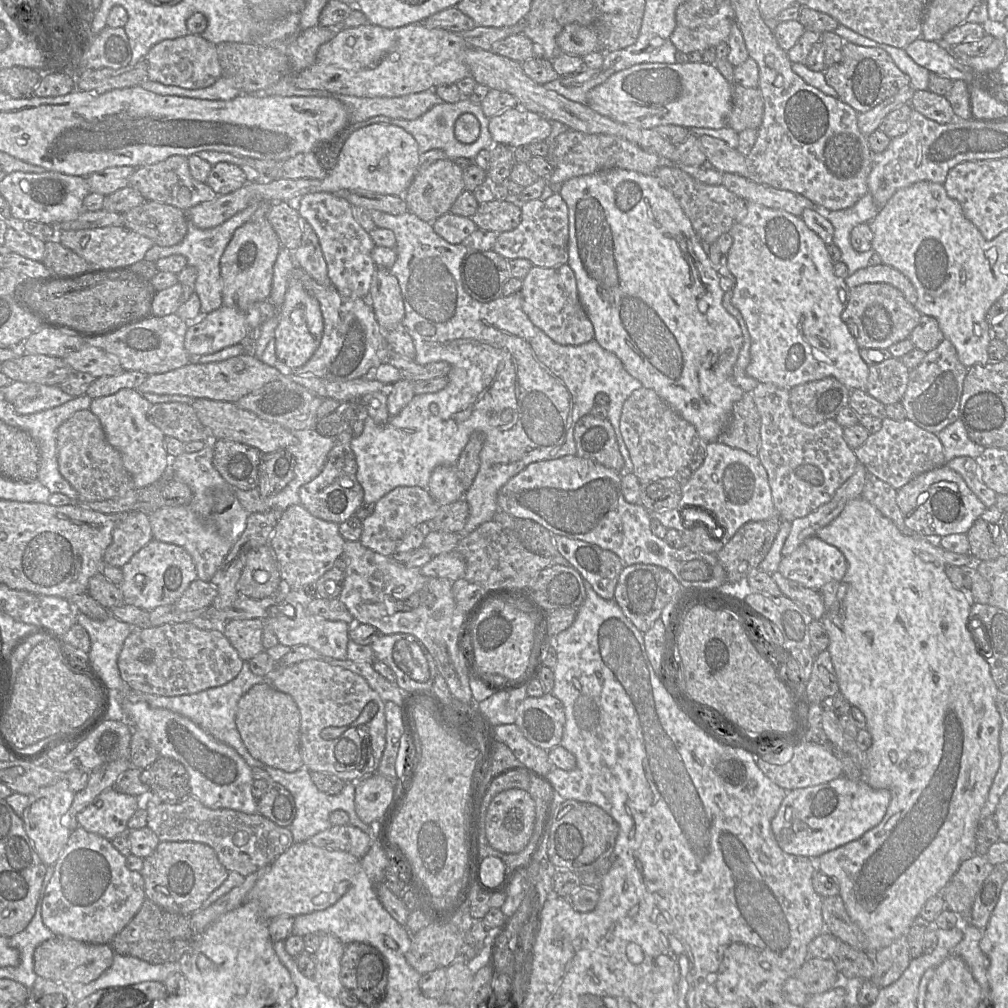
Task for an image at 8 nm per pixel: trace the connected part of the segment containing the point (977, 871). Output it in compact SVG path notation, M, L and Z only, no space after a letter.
M975 854L960 864L950 882L938 893L946 908L955 913L961 922L970 923L975 897L993 868L986 856Z

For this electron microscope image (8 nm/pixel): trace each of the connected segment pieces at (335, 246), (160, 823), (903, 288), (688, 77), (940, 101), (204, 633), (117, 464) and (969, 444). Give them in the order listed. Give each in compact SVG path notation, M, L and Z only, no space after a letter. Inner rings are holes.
M329 192L310 193L300 197L296 209L316 233L327 263L328 276L333 286L344 297L368 300L377 265L372 259L376 244L352 213L352 205L344 198Z
M156 795L142 799L147 811L147 827L160 841L198 842L214 849L219 861L228 871L235 871L246 877L274 860L294 843L290 827L282 827L267 817L255 813L247 814L232 809L211 809L189 795L177 804L162 802Z
M886 264L869 265L859 269L844 281L848 288L866 283L886 283L901 291L910 304L914 305L917 301L917 292L910 280L900 271Z
M640 63L614 73L591 89L587 95L587 105L614 121L644 129L668 124L721 129L727 127L732 95L733 85L713 64Z
M928 90L915 91L909 104L914 110L939 124L947 124L959 118L944 96Z
M189 622L133 627L118 658L121 678L134 691L158 696L181 696L222 686L241 671L244 661L228 638L217 630L203 630Z
M89 409L75 412L60 426L57 453L59 471L78 492L81 502L120 497L136 488L120 453L109 444L99 419Z
M960 418L936 435L943 445L946 462L960 456L969 456L975 459L985 449L985 447L976 444L969 438L965 425Z

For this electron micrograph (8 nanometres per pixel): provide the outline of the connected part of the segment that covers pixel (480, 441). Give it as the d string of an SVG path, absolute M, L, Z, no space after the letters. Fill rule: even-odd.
M474 431L462 450L456 463L456 471L459 479L468 490L480 467L480 452L485 442L485 434L481 431Z

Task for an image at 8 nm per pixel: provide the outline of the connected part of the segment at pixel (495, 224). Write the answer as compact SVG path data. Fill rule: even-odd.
M494 199L479 204L471 217L478 228L494 231L498 234L514 230L521 222L521 206Z

